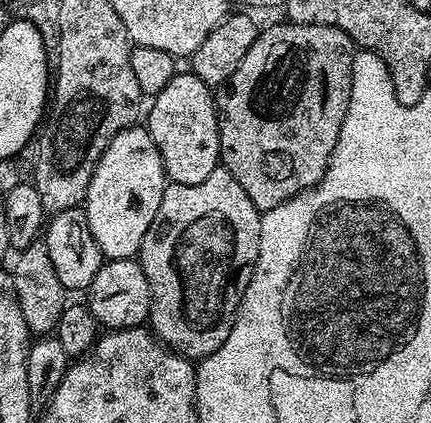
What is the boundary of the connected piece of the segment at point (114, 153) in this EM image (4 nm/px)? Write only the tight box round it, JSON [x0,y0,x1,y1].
[84,127,167,261]

